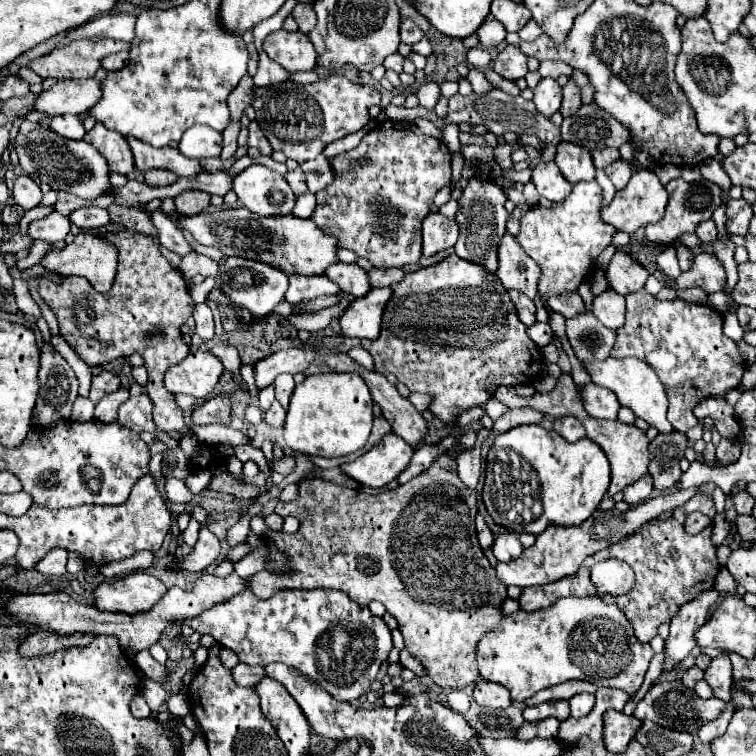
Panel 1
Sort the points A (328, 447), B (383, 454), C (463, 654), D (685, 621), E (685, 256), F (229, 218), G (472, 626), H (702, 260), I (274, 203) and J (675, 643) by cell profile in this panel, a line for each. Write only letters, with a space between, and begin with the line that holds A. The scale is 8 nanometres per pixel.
A
B
C G
D J
E
F
H
I

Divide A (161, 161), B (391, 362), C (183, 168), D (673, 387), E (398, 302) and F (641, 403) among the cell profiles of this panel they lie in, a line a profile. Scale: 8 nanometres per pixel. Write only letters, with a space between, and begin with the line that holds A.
A C
B E
D
F

